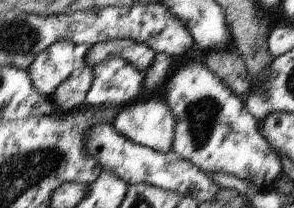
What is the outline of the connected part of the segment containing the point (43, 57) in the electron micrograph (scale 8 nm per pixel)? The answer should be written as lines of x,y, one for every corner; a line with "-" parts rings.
58,40
42,50
28,66
26,71
40,95
51,98
55,89
75,70
75,46
69,40

